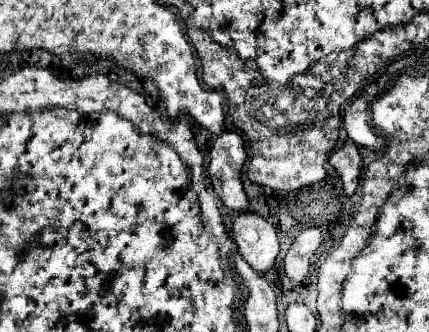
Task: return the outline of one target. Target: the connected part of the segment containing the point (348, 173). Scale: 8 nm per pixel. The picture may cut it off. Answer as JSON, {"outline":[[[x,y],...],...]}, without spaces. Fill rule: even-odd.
{"outline":[[[345,140],[343,146],[331,154],[329,164],[341,176],[344,192],[351,196],[357,190],[361,177],[361,154],[358,147],[351,140]]]}

